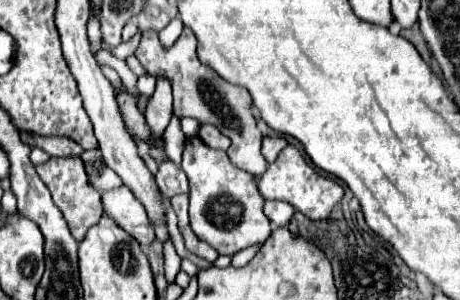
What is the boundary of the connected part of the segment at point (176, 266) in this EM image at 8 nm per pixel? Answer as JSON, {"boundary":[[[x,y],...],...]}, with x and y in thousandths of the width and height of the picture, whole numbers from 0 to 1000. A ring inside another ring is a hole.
{"boundary":[[[361,807],[361,820],[357,820],[357,900],[361,900],[365,947],[378,940],[383,913],[391,907],[391,873],[396,873],[396,860],[383,847],[378,813],[374,807]]]}

